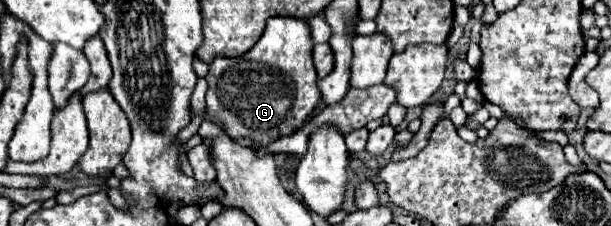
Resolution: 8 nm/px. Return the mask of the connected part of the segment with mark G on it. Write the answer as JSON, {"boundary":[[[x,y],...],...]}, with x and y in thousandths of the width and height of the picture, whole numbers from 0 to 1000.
{"boundary":[[[453,71],[437,88],[437,124],[427,177],[391,257],[355,257],[345,274],[339,363],[339,496],[365,558],[365,575],[381,611],[411,611],[424,646],[440,646],[463,602],[486,584],[496,540],[512,504],[525,416],[519,416],[519,319],[509,265],[512,177],[506,150],[502,88]]]}

